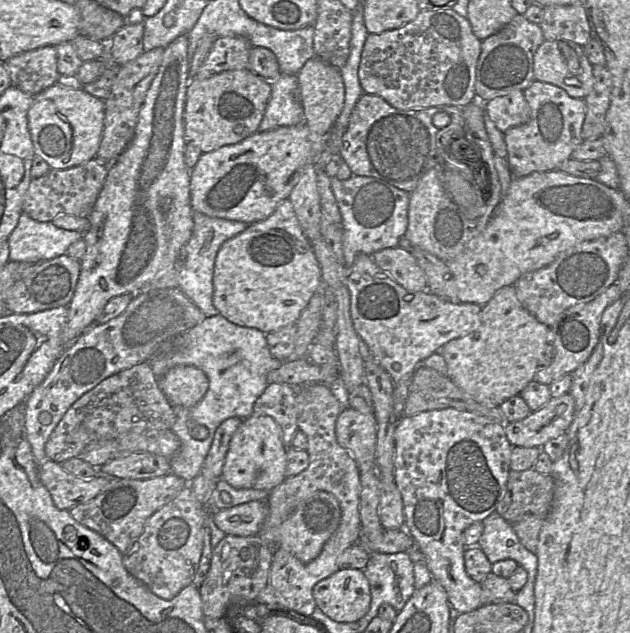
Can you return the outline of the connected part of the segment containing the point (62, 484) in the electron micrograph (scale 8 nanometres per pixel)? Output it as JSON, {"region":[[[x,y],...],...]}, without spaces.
{"region":[[[49,459],[38,465],[38,471],[42,484],[49,491],[54,505],[60,510],[70,510],[75,506],[89,502],[107,490],[112,480],[103,474],[99,474],[91,479],[82,479],[65,471],[60,463]]]}

